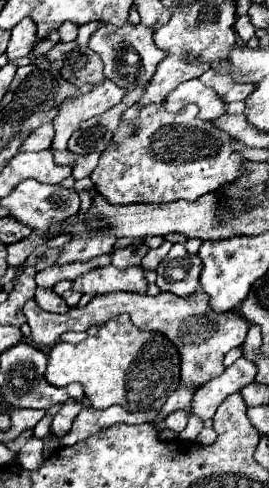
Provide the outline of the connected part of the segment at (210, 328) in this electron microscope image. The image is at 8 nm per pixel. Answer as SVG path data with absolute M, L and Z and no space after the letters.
M196 291L194 295L188 295L188 297L178 297L174 293L160 293L156 297L138 295L138 293L108 293L108 295L94 297L86 307L74 307L64 315L42 311L34 299L24 305L26 323L32 329L30 339L40 349L54 345L60 339L60 335L66 331L86 331L90 325L102 325L120 313L128 313L134 325L140 329L164 333L180 349L182 385L188 385L192 389L198 389L206 381L218 377L224 371L224 365L222 365L224 355L230 349L240 347L248 333L248 321L242 319L240 315L236 313L218 315L210 311L208 299L202 291Z

